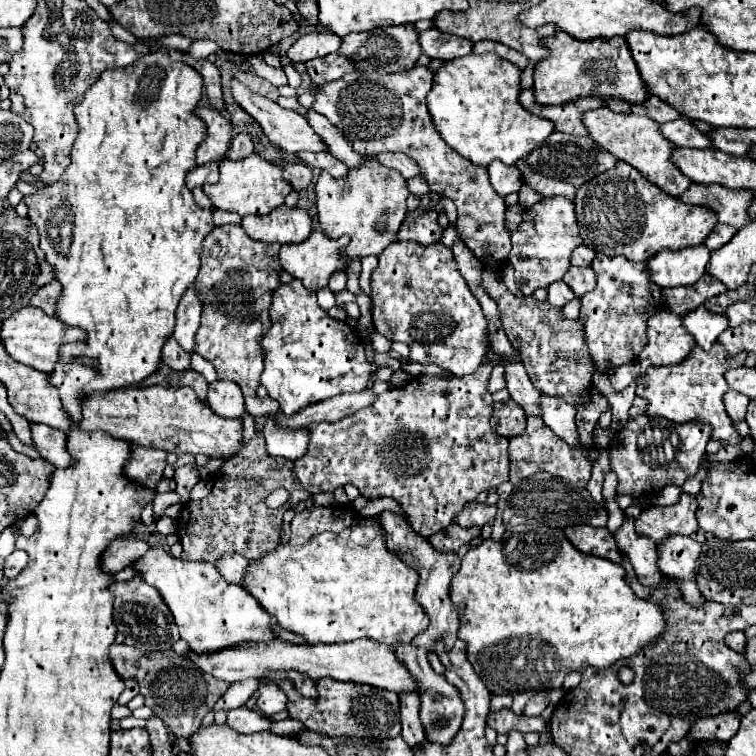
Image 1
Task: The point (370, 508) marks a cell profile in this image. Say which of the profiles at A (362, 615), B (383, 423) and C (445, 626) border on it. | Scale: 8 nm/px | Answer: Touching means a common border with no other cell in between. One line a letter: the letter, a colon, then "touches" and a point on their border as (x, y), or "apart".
A: touches (367, 518)
B: touches (387, 497)
C: touches (392, 512)

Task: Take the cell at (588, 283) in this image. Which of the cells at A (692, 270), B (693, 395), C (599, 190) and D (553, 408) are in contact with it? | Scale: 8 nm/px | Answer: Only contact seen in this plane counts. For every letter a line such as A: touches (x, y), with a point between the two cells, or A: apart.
A: apart
B: apart
C: apart
D: apart

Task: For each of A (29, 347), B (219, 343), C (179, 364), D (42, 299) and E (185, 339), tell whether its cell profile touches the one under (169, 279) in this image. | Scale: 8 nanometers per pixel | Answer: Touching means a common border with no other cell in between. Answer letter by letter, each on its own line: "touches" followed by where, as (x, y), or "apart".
A: touches (70, 342)
B: touches (201, 251)
C: touches (162, 346)
D: touches (60, 296)
E: touches (177, 307)

